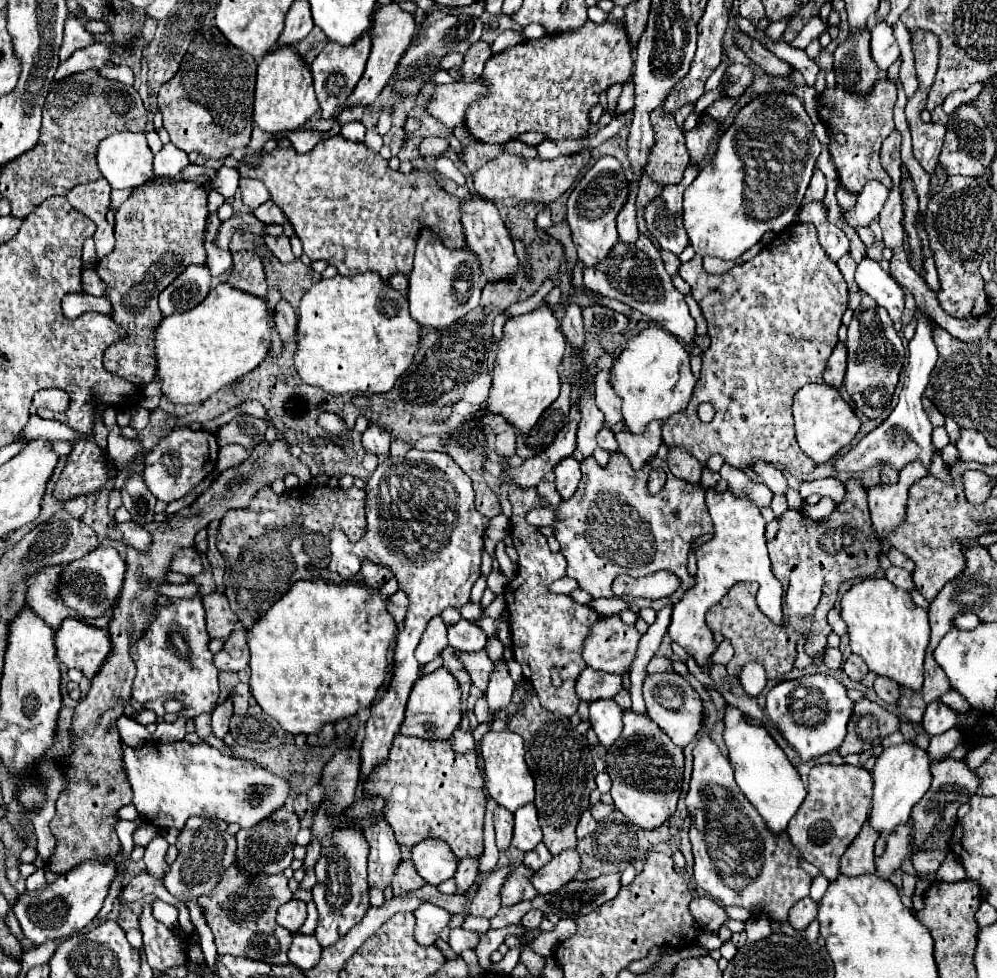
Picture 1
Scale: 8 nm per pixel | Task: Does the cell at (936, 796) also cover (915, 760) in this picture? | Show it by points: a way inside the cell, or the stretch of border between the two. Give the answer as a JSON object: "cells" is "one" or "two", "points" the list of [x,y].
{"cells":"two","points":[[910,822],[911,811],[914,809],[914,806],[923,798],[923,795],[927,793],[928,786],[931,786],[932,775],[929,769],[932,764]]}

